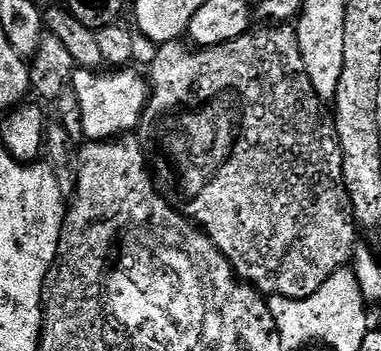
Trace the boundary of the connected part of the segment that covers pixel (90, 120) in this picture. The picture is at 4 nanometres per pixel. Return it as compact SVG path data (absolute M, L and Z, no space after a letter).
M118 68L112 74L92 70L75 69L70 87L77 96L81 112L81 124L87 141L109 140L112 137L133 131L140 123L142 113L148 103L150 88L133 68Z

